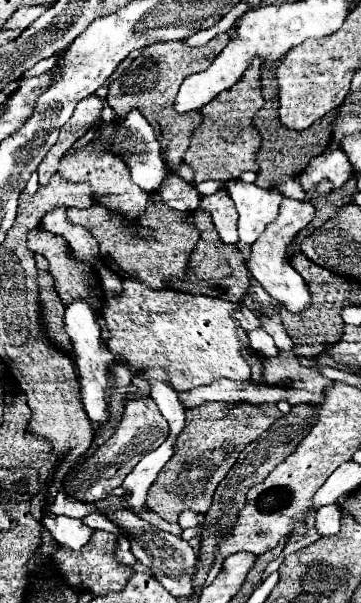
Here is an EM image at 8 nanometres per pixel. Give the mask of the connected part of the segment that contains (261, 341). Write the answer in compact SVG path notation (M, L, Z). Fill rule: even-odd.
M255 328L255 330L249 332L249 344L263 358L271 358L271 356L275 356L279 352L273 338L263 328Z

